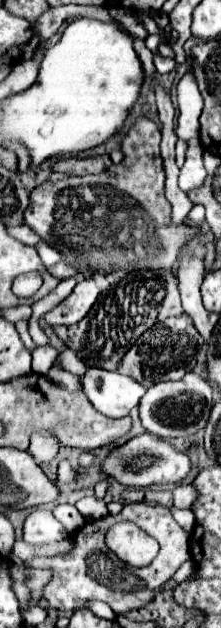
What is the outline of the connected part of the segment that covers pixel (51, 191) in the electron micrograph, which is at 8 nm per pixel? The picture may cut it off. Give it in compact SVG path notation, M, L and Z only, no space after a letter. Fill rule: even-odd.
M140 119L136 127L124 137L124 161L100 175L64 177L58 183L44 181L30 193L30 205L24 211L26 225L40 237L40 241L56 247L64 261L80 273L110 273L116 269L172 269L180 251L188 241L202 235L202 227L174 225L170 219L170 205L164 197L164 165L160 157L160 129L148 119Z

